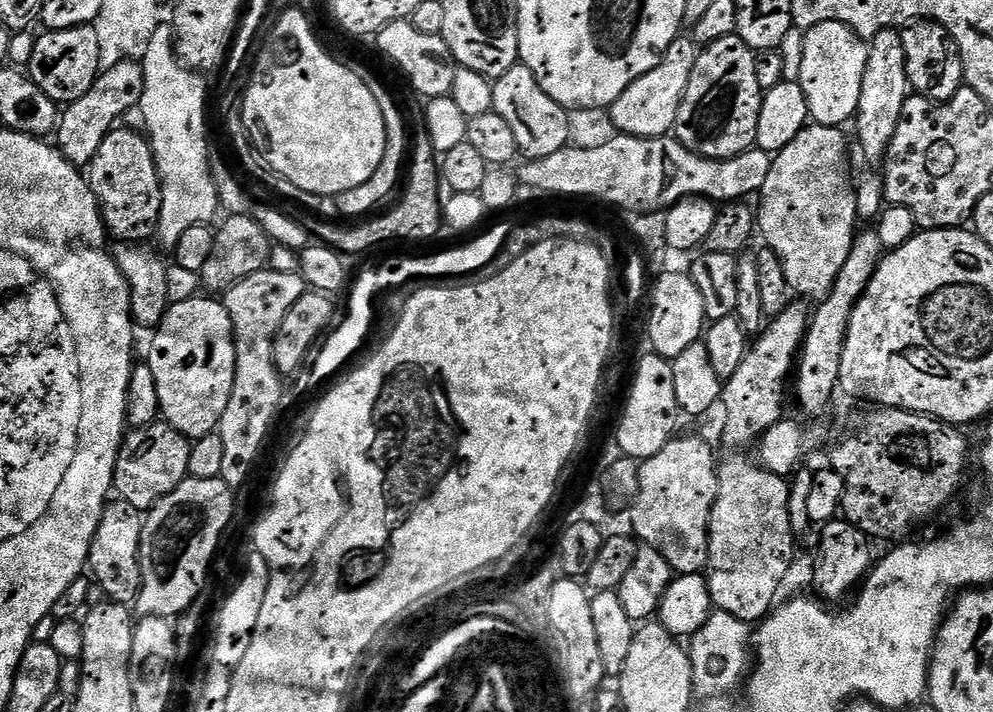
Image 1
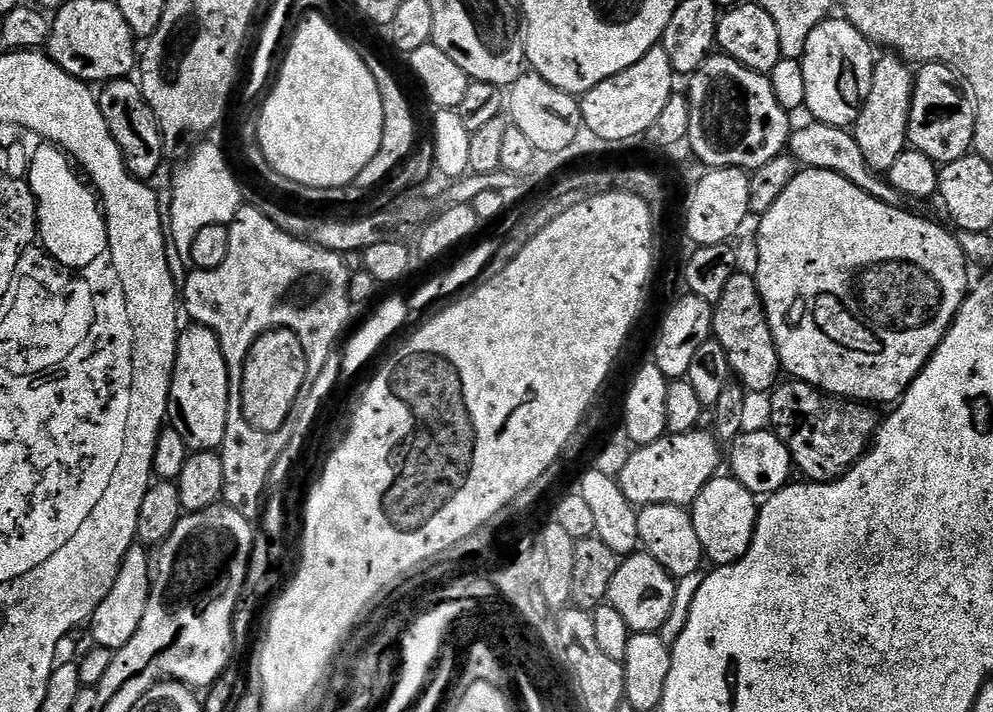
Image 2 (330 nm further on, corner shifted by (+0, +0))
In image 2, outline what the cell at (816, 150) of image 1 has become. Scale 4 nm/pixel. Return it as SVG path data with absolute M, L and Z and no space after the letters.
M804 168L797 171L794 182L790 182L790 186L782 190L778 202L774 202L774 206L770 206L770 210L766 210L766 214L759 217L754 275L780 355L780 367L791 379L806 382L819 388L821 392L827 392L829 396L842 396L845 400L858 400L873 406L892 406L911 386L914 378L918 378L934 350L938 350L942 338L948 333L948 327L956 322L958 310L964 305L964 298L970 291L970 263L952 232L948 233L942 225L935 224L932 220L923 220L912 212L904 211L903 207L895 208L874 198L866 190L854 186L854 182L842 178L842 174L834 174L830 170Z

